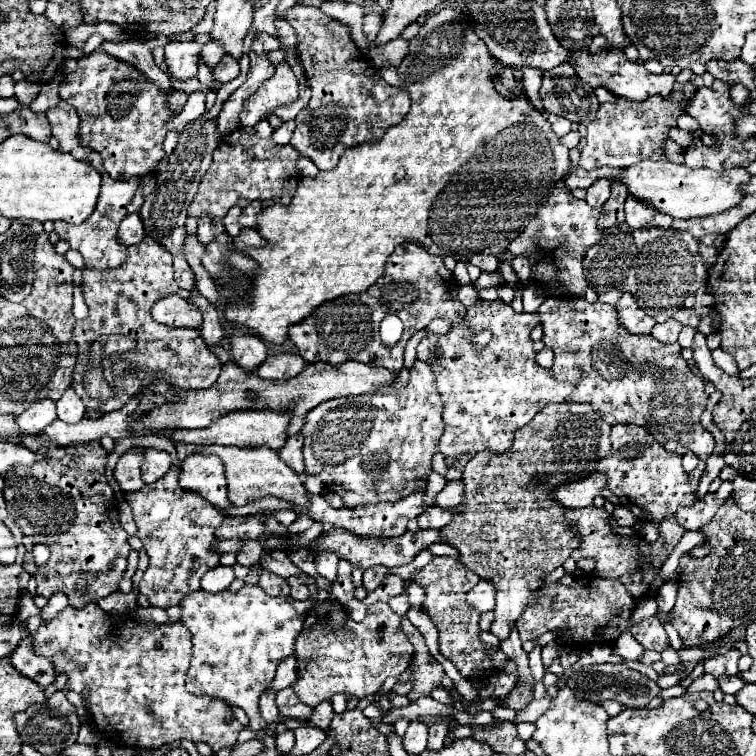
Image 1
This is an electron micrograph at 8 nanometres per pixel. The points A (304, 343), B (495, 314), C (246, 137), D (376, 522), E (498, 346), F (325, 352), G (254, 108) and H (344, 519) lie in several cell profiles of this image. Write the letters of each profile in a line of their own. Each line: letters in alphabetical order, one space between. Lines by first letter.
A F
B E
C
D H
G

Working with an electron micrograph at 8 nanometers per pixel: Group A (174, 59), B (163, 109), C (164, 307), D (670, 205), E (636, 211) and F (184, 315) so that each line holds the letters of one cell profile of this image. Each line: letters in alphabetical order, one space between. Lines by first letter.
A
B
C F
D
E

